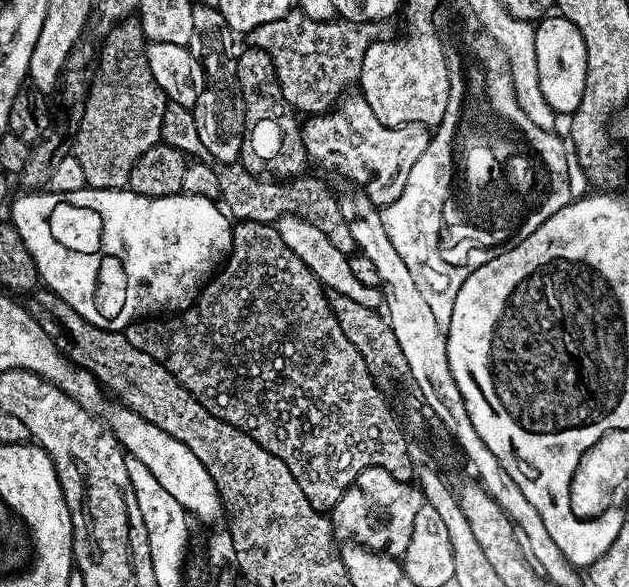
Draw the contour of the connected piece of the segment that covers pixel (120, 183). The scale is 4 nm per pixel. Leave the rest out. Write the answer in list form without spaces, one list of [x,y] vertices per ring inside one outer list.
[[[131,17],[117,23],[110,31],[105,32],[96,56],[94,79],[90,83],[90,92],[82,106],[82,118],[77,120],[78,132],[72,135],[72,154],[84,168],[86,186],[116,191],[125,188],[132,177],[132,165],[155,147],[162,139],[164,113],[168,102],[166,94],[156,85],[152,69],[146,56],[147,38],[137,18]]]

